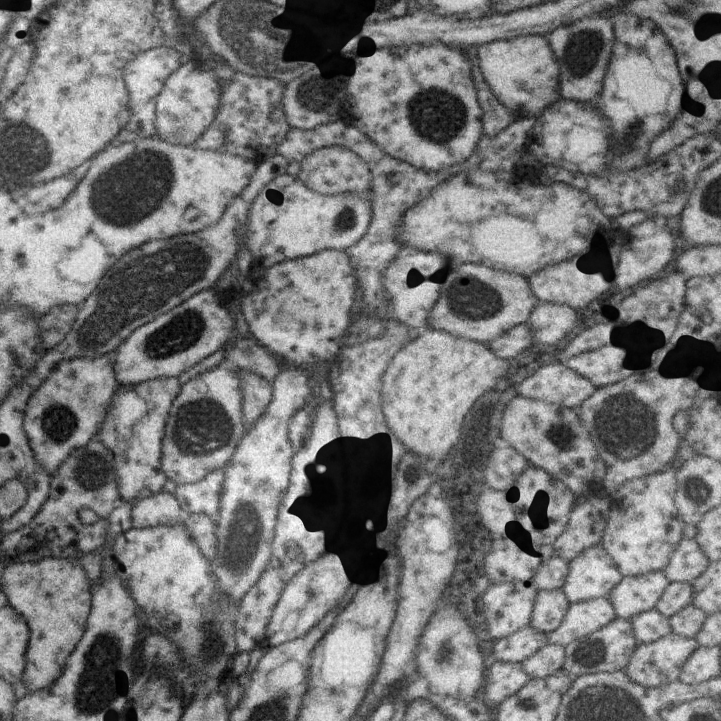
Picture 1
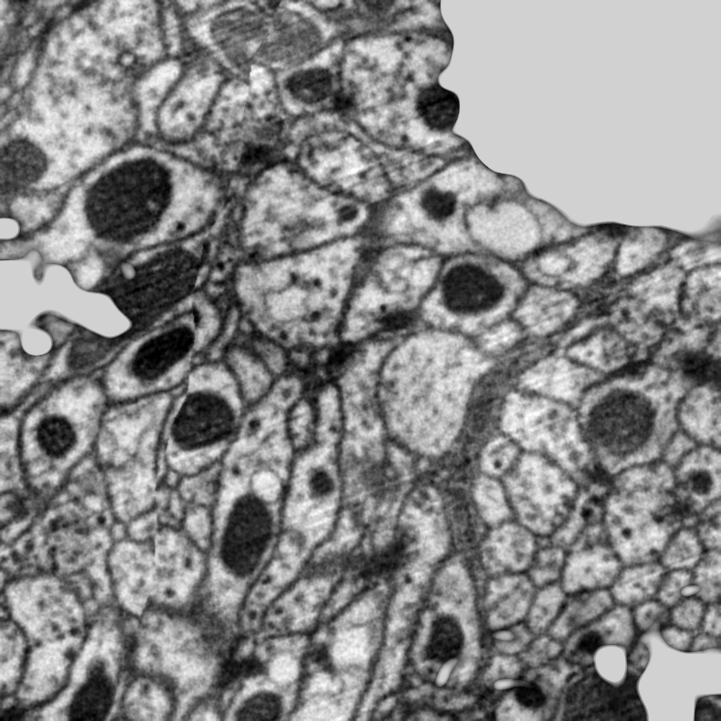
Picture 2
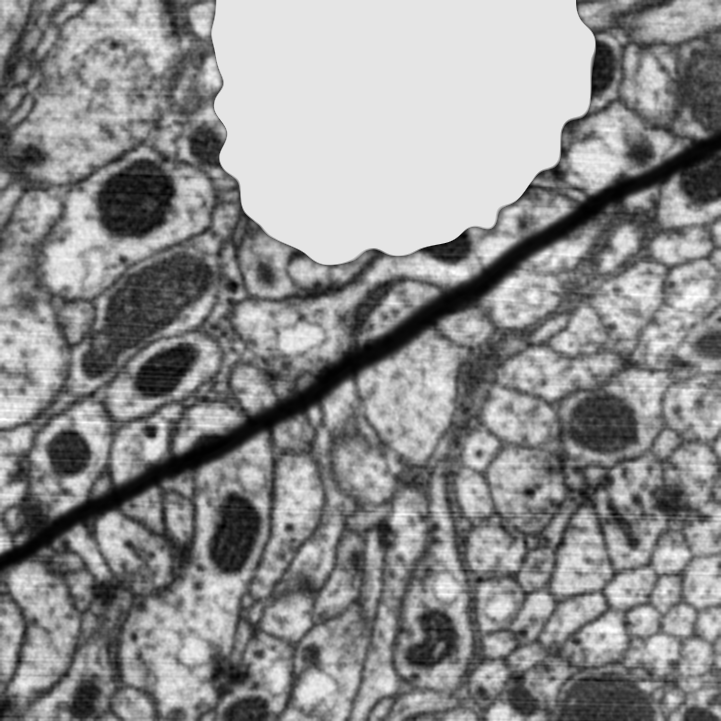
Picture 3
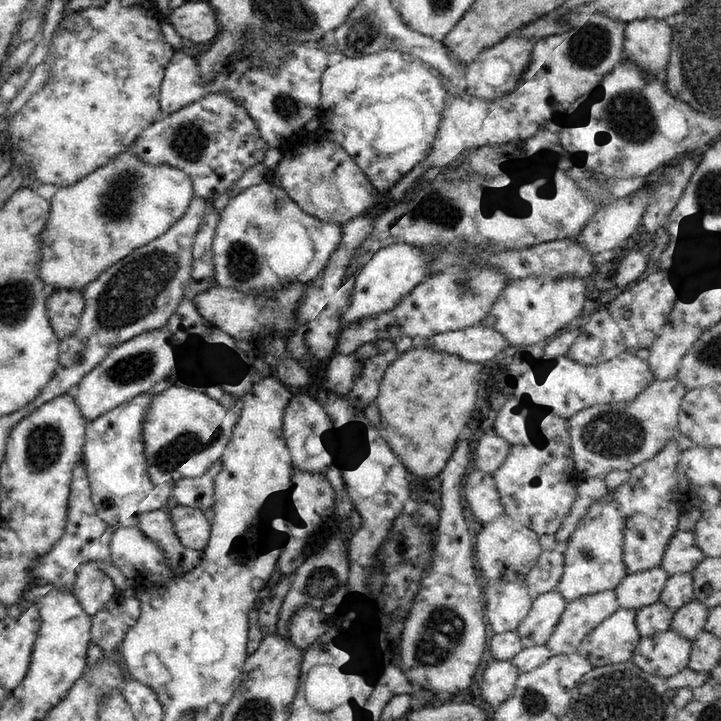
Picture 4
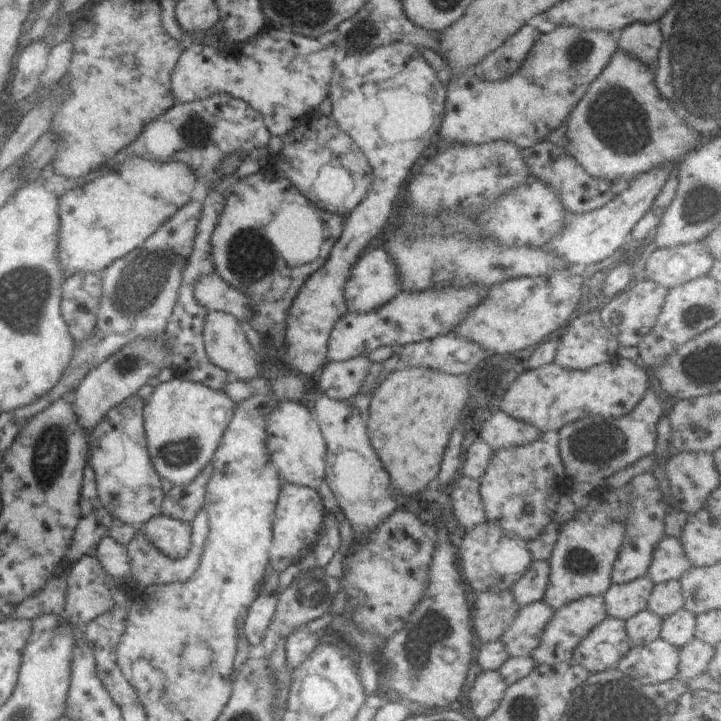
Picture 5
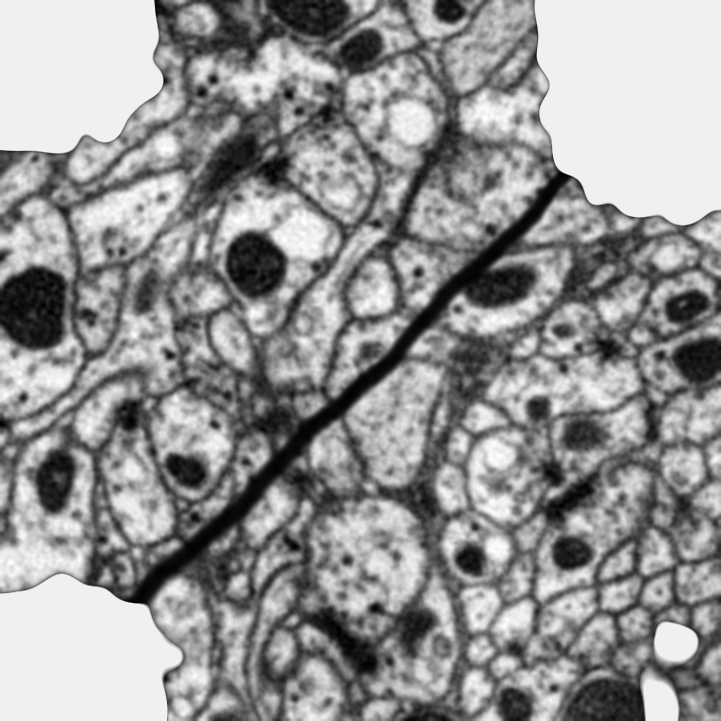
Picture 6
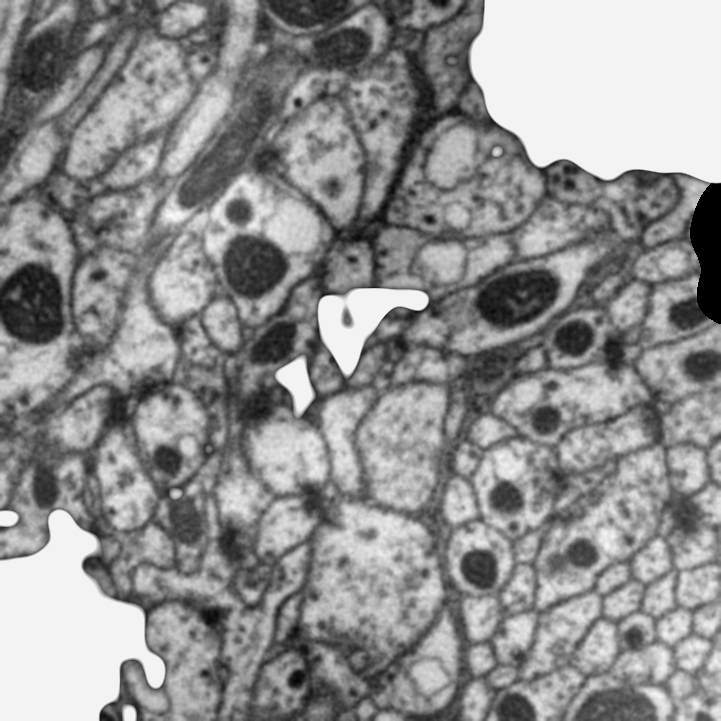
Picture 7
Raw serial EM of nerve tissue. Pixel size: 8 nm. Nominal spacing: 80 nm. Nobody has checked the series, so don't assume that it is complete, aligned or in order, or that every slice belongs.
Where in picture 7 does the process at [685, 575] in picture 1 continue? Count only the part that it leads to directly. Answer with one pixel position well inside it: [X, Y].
[654, 561]

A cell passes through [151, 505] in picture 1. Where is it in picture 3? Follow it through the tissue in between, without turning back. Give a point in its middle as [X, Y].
[146, 505]

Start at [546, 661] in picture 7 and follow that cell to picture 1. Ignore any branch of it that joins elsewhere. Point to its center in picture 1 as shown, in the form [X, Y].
[584, 618]

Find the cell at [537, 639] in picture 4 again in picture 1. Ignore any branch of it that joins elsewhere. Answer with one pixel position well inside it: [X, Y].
[552, 606]

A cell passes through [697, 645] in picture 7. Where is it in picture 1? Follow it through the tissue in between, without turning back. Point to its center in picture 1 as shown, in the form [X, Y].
[705, 664]

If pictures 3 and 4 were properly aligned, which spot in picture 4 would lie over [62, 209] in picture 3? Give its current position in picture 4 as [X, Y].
[49, 209]

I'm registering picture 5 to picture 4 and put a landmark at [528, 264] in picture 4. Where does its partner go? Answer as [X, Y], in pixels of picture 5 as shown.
[520, 272]

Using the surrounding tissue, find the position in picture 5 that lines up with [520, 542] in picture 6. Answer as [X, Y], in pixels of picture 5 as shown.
[528, 550]

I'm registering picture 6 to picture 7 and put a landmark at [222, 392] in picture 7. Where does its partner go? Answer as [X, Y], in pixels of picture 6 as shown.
[233, 403]

